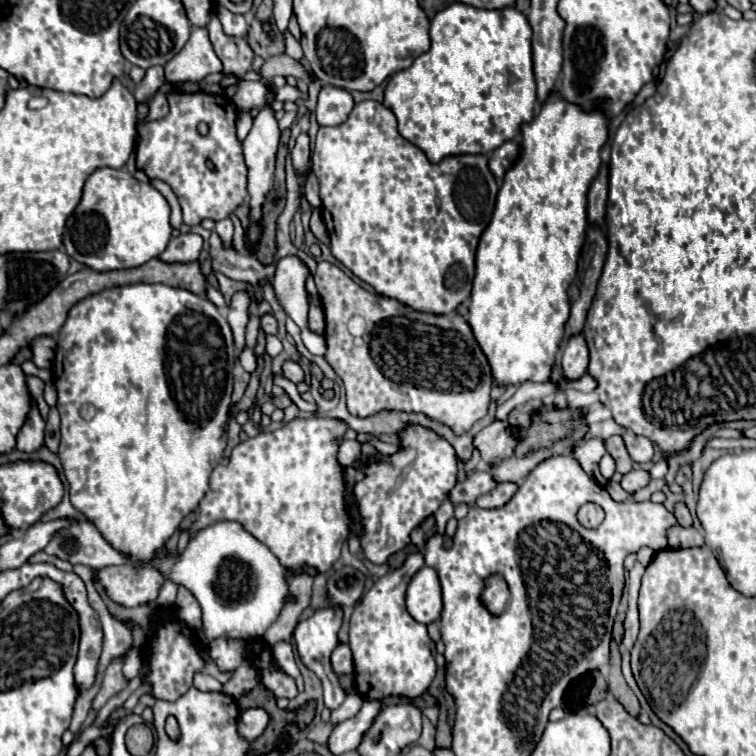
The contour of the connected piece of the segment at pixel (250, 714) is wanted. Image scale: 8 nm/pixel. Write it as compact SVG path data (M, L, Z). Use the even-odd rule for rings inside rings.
M248 708L240 714L238 732L248 740L256 740L264 732L268 722L270 722L270 716L264 708Z

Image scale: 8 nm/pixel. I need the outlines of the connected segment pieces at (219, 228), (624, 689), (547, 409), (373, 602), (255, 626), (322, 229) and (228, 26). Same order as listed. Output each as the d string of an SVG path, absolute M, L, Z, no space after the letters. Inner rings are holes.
M230 218L220 220L220 222L216 224L216 232L220 234L224 246L230 246L230 238L232 238L232 232L234 232L234 224L232 224L232 220L230 220Z
M612 640L610 644L610 676L608 676L608 690L616 696L616 700L620 700L620 704L626 708L628 714L636 716L638 710L640 710L640 704L634 696L634 692L628 688L626 680L622 678L622 672L620 672L620 652L618 652L618 642Z
M552 404L542 406L542 416L536 416L530 430L524 434L524 440L516 446L516 454L512 458L506 458L500 466L490 468L492 476L498 482L520 482L538 462L550 458L550 456L568 456L572 454L574 444L582 442L586 434L586 426L582 424L580 410L554 410Z
M414 552L406 558L404 566L392 570L384 578L378 578L374 586L362 596L352 612L350 620L350 648L354 654L356 686L360 676L368 676L366 688L358 690L364 698L384 700L388 696L416 698L424 694L436 676L436 662L432 658L432 640L424 624L416 622L406 610L406 588L412 576L424 566L422 552Z
M220 520L196 532L182 554L178 550L174 554L158 550L148 564L166 580L188 588L192 596L196 596L202 610L202 626L198 632L208 640L262 638L288 600L294 600L280 560L268 546L260 544L250 532L244 532L242 524L232 520Z
M314 208L312 210L311 219L310 219L310 230L320 241L320 243L329 245L330 236L324 224L323 218L321 218L321 210Z
M218 8L216 16L220 18L224 32L228 36L244 36L246 34L248 24L246 24L246 18L242 14L234 14L234 12L228 12L226 8Z

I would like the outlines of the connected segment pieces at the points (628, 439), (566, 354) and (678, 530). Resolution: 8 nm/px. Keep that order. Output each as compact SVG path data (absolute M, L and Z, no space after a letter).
M626 432L626 434L622 434L622 440L624 440L626 450L628 450L628 454L630 454L630 458L634 462L644 464L644 462L652 460L654 446L652 446L652 442L646 436L638 436L634 432Z
M582 334L572 336L562 352L562 372L566 380L580 380L588 368L588 346Z
M672 526L668 532L668 546L674 550L682 548L700 548L704 546L704 538L696 528L682 528L682 526Z

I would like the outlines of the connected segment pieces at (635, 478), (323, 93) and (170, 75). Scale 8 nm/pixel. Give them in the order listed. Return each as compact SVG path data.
M632 470L628 474L622 476L620 480L620 486L628 492L628 494L634 494L638 490L642 490L644 486L650 484L650 474L646 470Z
M322 86L318 94L316 118L320 126L340 126L348 120L354 108L354 98L350 92L336 86Z
M192 28L188 44L164 66L166 82L192 82L204 80L208 74L220 72L222 64L214 54L214 48L208 40L206 28Z

